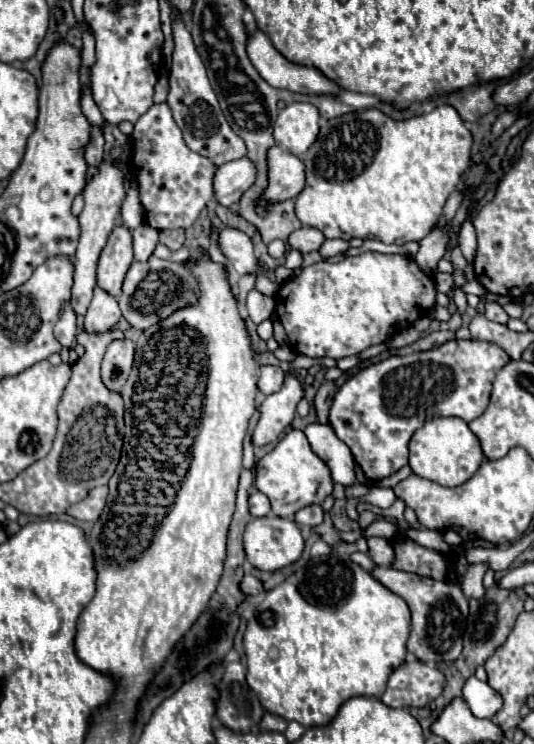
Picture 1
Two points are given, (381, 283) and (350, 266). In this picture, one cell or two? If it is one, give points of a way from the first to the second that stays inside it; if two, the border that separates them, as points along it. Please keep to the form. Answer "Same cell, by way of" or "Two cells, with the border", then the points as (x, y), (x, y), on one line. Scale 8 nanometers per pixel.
Same cell, by way of (365, 275)

